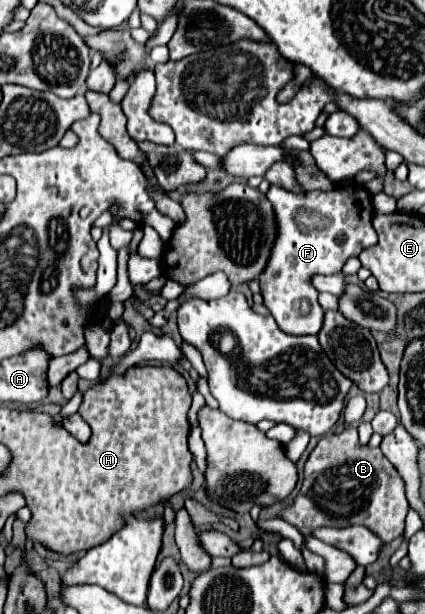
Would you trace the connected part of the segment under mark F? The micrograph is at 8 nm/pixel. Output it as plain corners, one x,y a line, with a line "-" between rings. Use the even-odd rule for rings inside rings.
337,183
335,191
307,191
307,193
291,193
279,185
271,185
267,191
267,199
275,207
277,215
277,241
273,245
269,263
259,277
265,307
271,311
281,331
289,335
317,335
323,327
321,305
317,303
317,291
309,287
309,275
333,275
341,273
341,267
351,255
359,255
365,247
373,247
379,239
371,227
371,195
365,187
341,185
-
297,209
309,209
329,217
329,223
323,229
311,229
307,233
295,221
-
301,301
309,301
309,313
299,311

